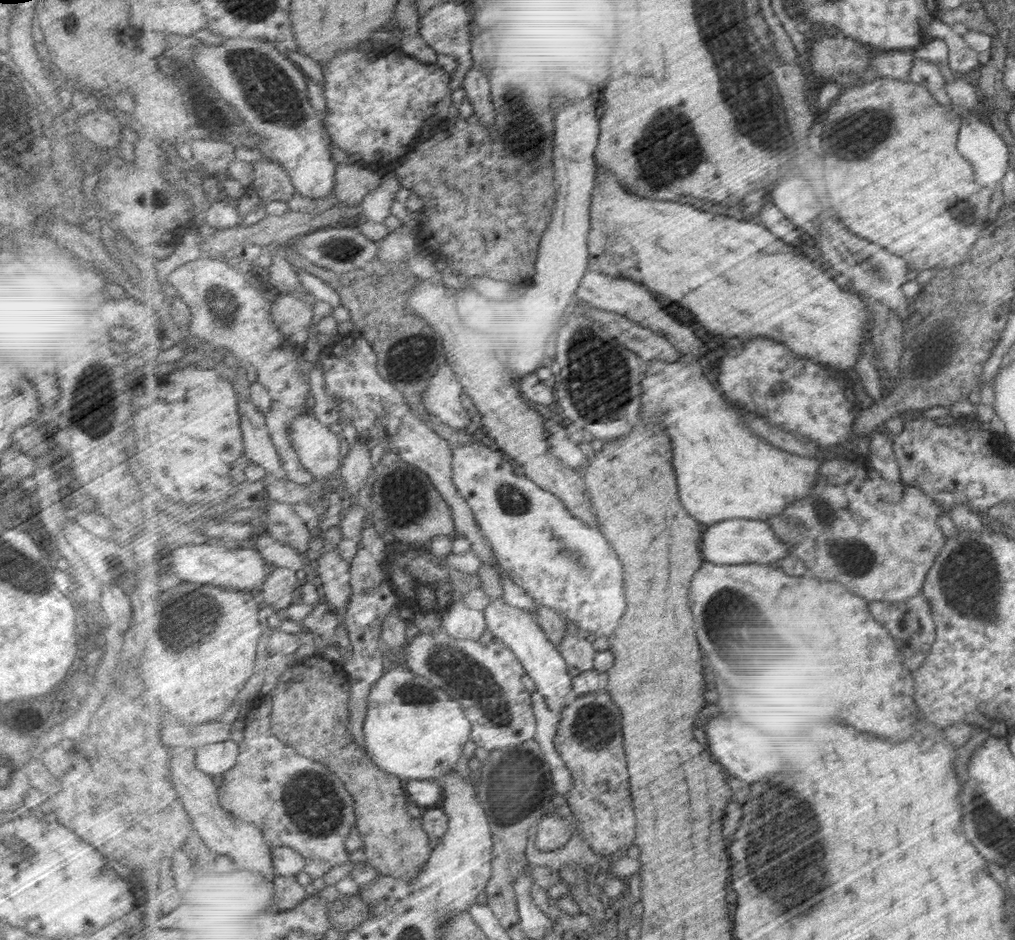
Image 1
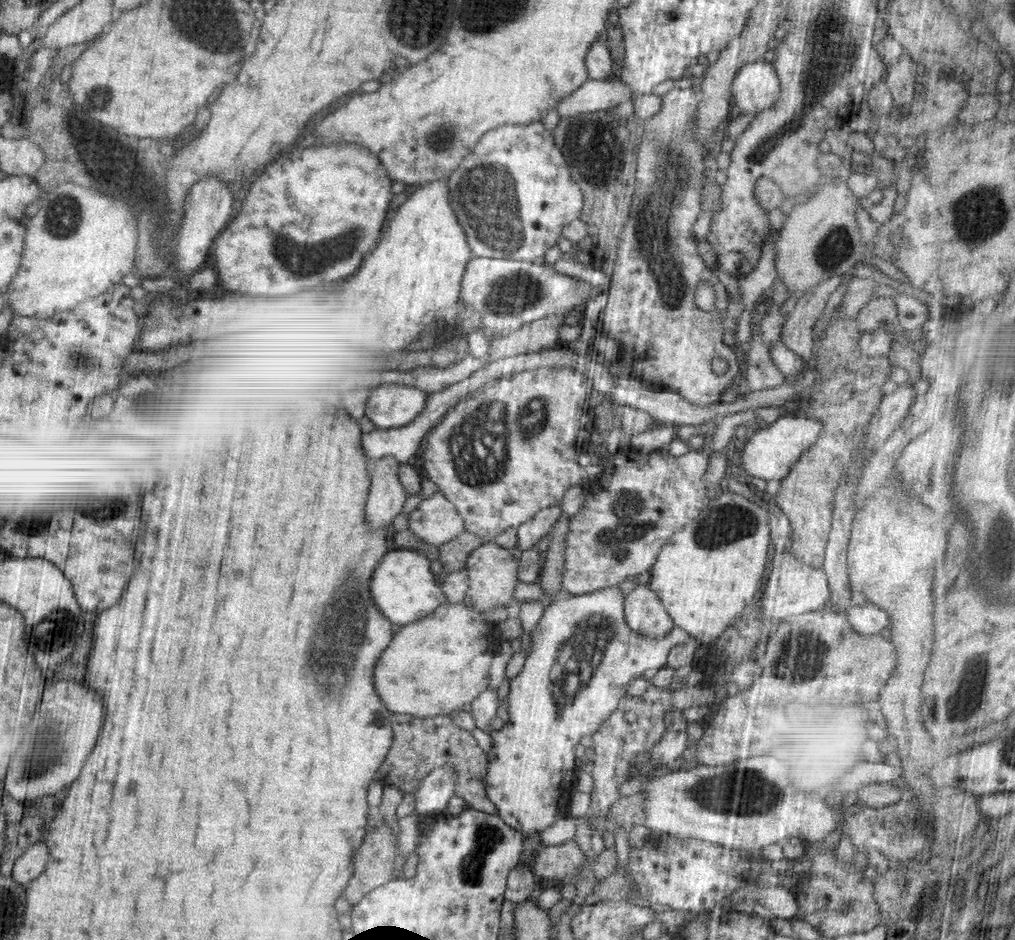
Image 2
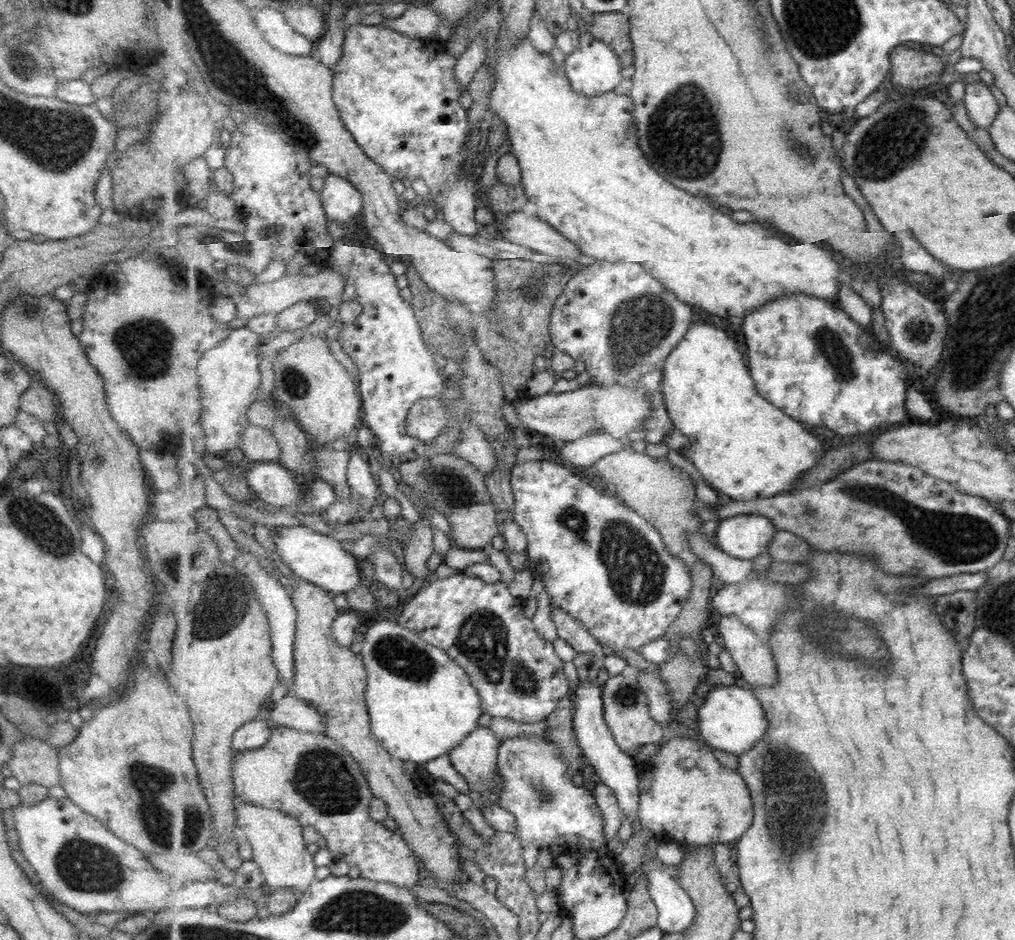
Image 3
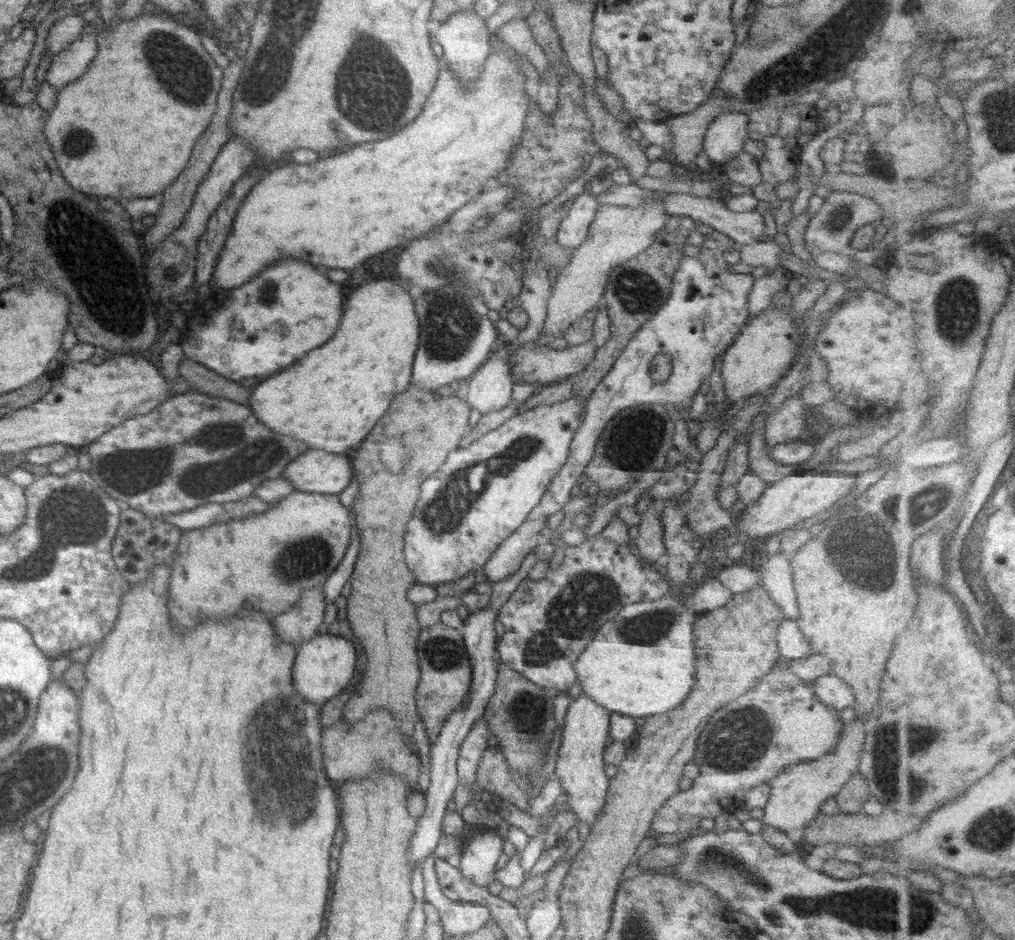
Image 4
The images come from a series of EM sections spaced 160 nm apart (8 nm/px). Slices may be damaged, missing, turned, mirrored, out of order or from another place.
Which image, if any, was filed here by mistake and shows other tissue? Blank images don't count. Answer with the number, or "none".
none

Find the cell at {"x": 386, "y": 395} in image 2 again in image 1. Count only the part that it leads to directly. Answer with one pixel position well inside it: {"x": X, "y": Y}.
{"x": 735, "y": 542}

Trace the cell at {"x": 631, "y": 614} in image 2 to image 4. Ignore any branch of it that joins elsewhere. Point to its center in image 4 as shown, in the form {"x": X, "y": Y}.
{"x": 579, "y": 766}

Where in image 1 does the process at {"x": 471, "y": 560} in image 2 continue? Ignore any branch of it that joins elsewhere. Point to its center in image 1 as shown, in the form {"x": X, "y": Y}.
{"x": 591, "y": 741}

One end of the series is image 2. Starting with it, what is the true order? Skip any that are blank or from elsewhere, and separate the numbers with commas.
2, 3, 4, 1

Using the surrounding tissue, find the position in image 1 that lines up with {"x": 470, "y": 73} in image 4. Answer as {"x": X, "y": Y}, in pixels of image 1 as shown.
{"x": 565, "y": 129}

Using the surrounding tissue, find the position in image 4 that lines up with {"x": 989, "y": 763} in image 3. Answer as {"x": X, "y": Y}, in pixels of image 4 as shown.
{"x": 94, "y": 677}

